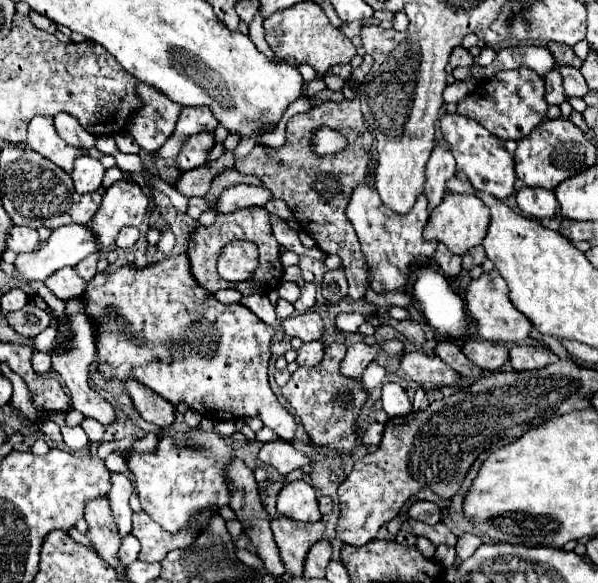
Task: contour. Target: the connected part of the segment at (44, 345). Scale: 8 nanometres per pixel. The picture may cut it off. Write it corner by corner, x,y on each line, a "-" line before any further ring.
51,324
49,328
45,328
45,330
35,338
35,344
41,346
41,352
47,352
49,344
51,344
55,338
57,338
57,328

